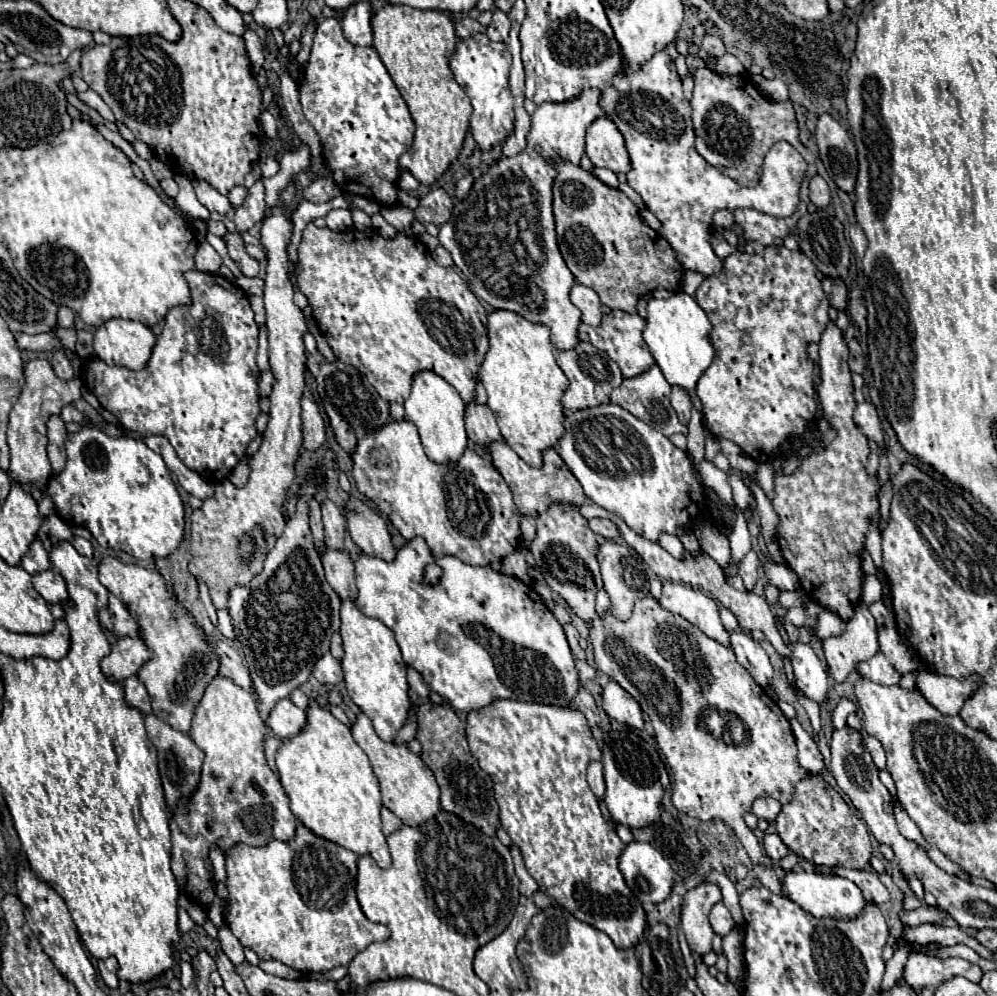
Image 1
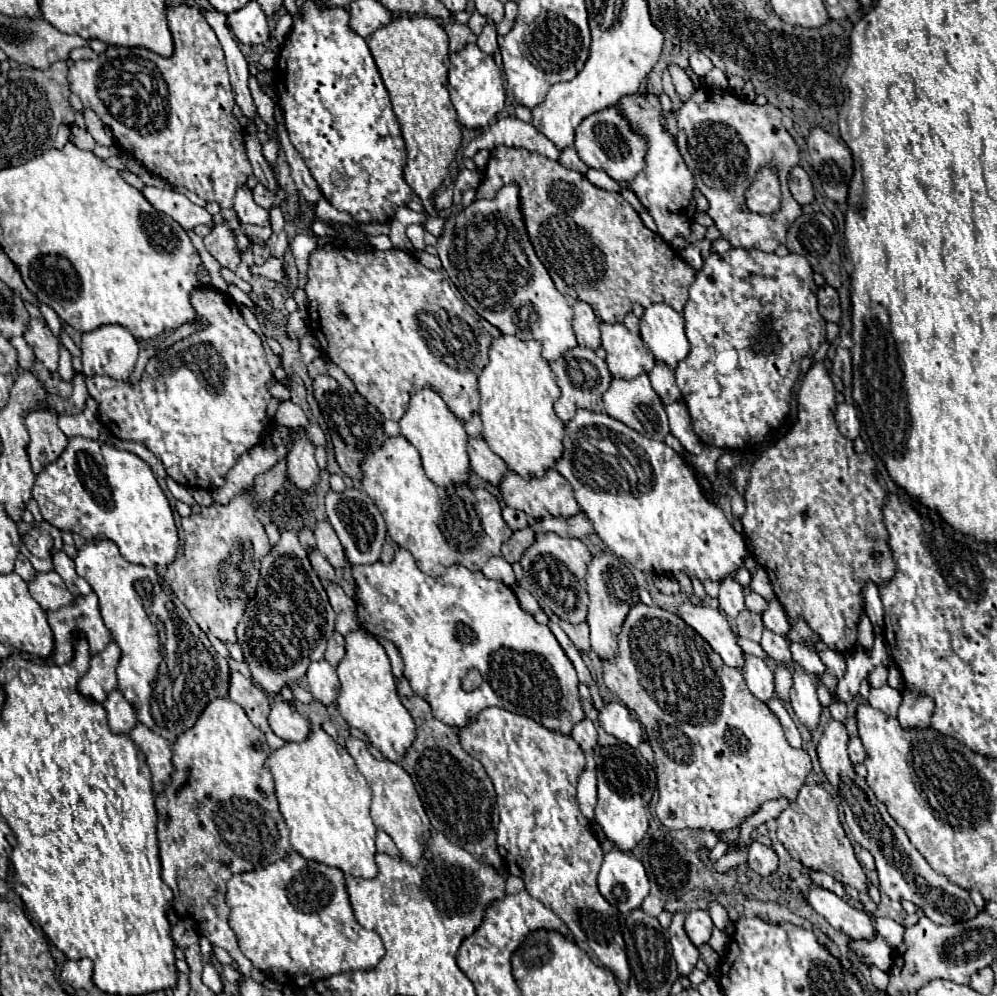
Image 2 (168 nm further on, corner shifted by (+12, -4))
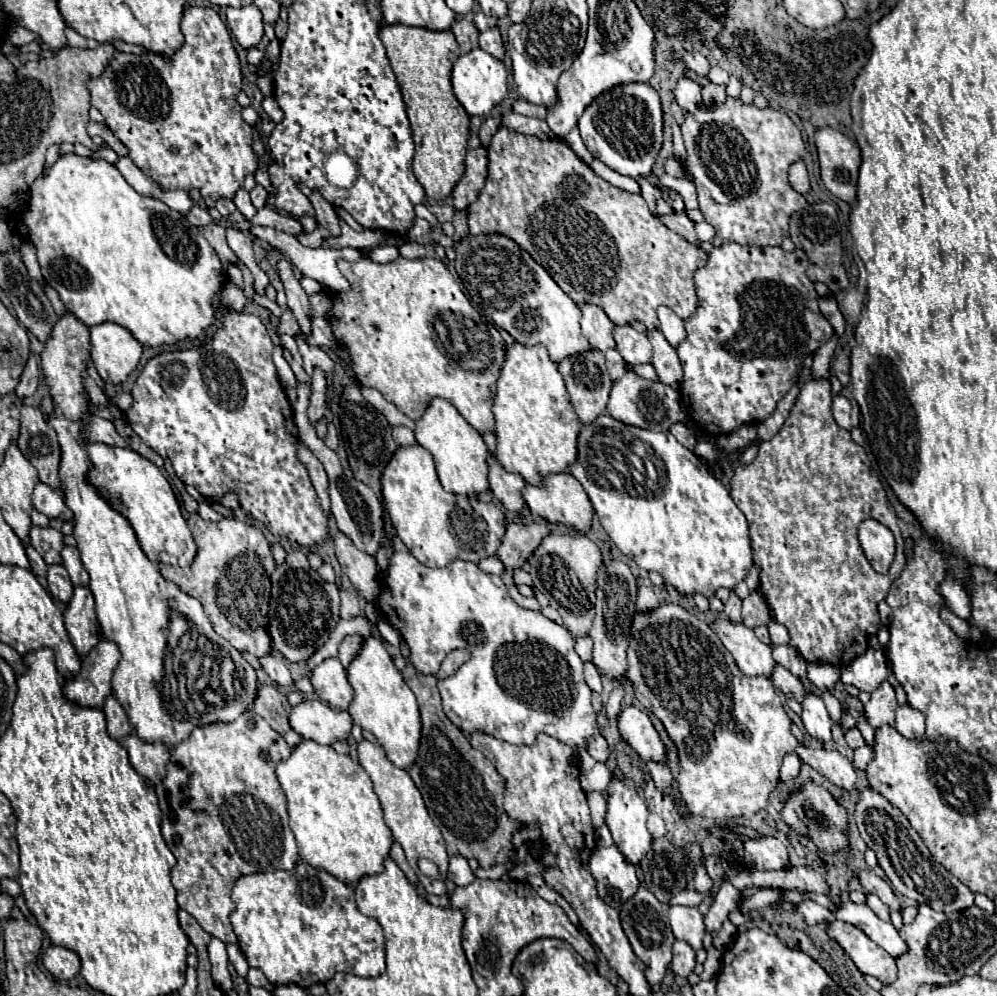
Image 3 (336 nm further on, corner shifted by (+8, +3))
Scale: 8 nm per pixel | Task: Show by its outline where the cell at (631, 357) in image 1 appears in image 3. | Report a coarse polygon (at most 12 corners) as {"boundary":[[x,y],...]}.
{"boundary":[[616,326],[616,350],[628,366],[646,364],[652,346],[632,326]]}

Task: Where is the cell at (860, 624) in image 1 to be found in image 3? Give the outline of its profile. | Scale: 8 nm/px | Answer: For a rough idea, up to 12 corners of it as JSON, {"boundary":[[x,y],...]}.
{"boundary":[[822,692],[822,700],[830,718],[840,724],[842,704],[830,694]]}

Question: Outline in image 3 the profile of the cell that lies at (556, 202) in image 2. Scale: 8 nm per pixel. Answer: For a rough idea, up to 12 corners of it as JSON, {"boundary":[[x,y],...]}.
{"boundary":[[558,136],[488,146],[470,236],[576,304],[658,328],[706,252]]}

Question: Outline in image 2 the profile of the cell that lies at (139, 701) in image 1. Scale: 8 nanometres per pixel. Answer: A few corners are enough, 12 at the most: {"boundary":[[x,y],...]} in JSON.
{"boundary":[[118,689],[104,709],[114,733],[130,733],[138,723],[134,707]]}

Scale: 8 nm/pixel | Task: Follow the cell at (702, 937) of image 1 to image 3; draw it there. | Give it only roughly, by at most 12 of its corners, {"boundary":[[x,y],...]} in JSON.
{"boundary":[[674,942],[670,970],[686,978],[696,966],[696,952]]}

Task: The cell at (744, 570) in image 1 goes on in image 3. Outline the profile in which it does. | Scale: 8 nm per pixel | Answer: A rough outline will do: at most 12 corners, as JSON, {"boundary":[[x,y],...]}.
{"boundary":[[732,592],[726,602],[730,622],[742,622],[742,600]]}

